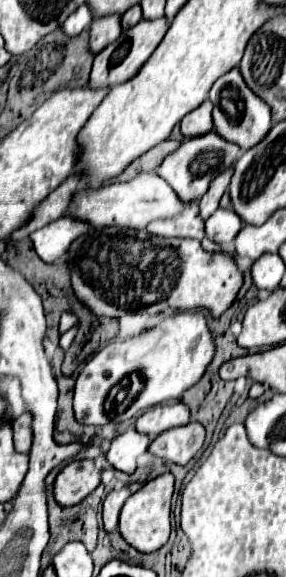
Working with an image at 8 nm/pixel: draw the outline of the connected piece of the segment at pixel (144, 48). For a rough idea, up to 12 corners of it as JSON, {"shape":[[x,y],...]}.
{"shape":[[141,19],[97,53],[91,87],[131,79],[169,19]]}

